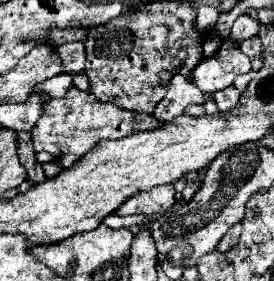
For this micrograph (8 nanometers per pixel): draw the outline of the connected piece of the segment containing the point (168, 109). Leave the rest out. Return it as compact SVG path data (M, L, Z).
M176 74L176 78L172 78L172 82L168 84L166 96L158 102L154 116L160 122L172 122L174 118L184 114L184 108L188 104L204 104L208 94L200 94L200 90L196 90L196 86L192 86L192 74Z

